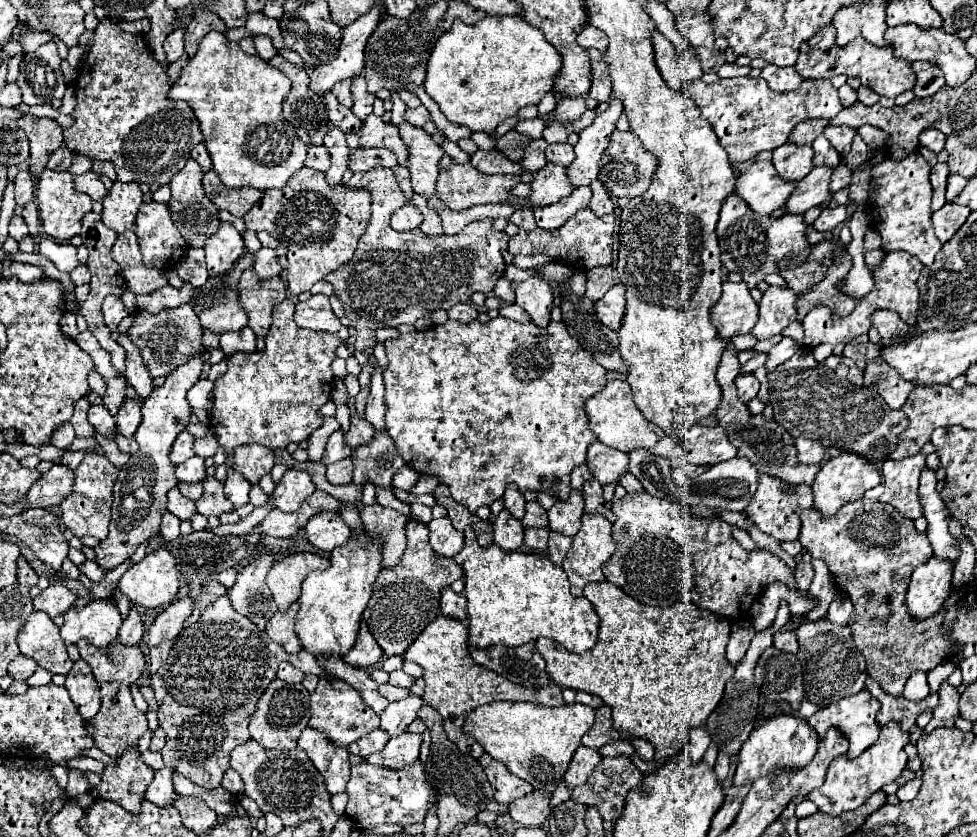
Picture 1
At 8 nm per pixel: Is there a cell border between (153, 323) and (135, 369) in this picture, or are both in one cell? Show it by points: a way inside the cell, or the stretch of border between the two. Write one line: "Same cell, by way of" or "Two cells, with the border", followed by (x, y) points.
Two cells, with the border (126, 331), (128, 338), (140, 350), (146, 368), (150, 371), (153, 379)

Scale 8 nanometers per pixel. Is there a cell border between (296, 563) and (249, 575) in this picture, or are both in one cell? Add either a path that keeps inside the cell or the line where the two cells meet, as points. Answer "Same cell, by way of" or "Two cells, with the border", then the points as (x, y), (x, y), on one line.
Two cells, with the border (276, 560), (268, 572), (266, 582), (279, 609)

